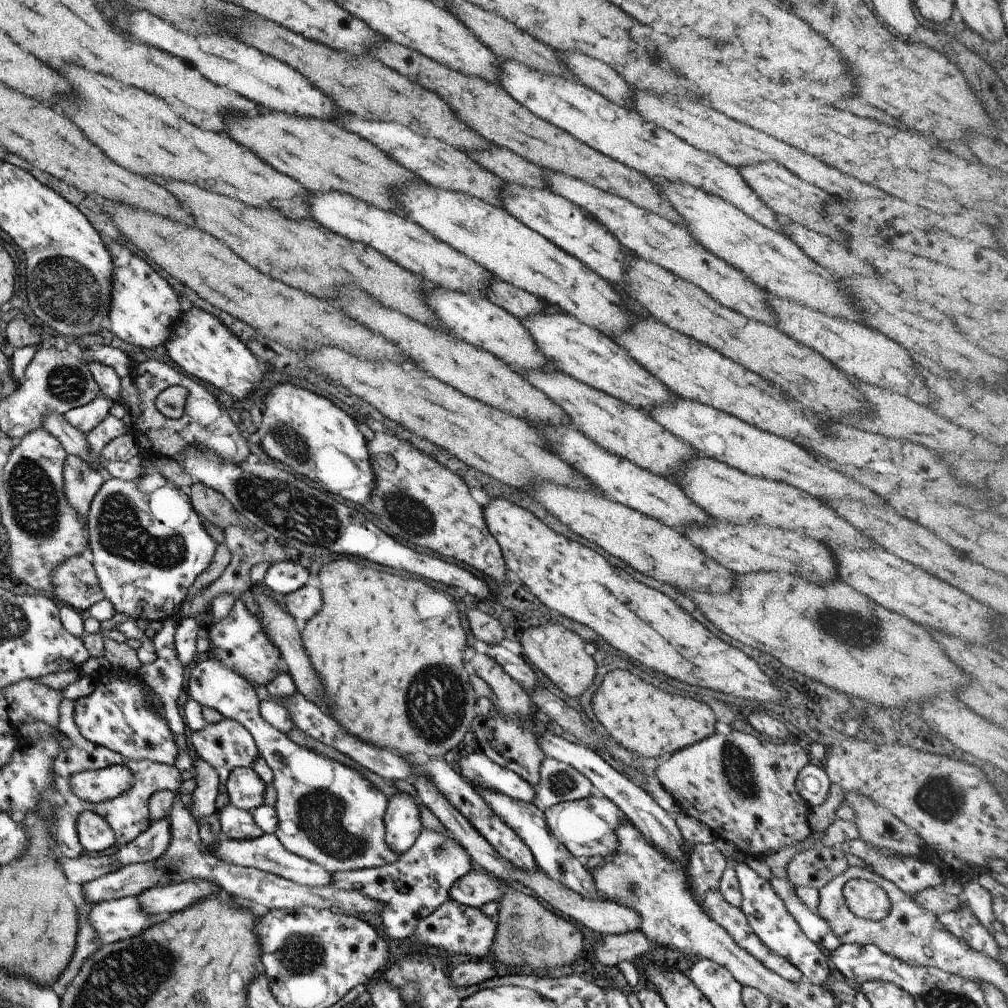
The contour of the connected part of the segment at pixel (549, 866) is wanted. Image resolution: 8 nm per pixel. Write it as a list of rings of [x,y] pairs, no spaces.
[[[475,788],[475,792],[479,794],[479,798],[487,804],[487,808],[501,820],[501,822],[513,830],[517,834],[517,838],[525,844],[525,846],[531,851],[533,860],[536,867],[549,878],[549,880],[555,880],[563,886],[567,886],[567,890],[571,890],[573,894],[579,894],[581,898],[587,898],[587,900],[599,900],[603,902],[606,900],[595,890],[593,886],[593,878],[591,878],[590,872],[584,867],[581,859],[575,858],[555,836],[549,830],[548,825],[545,822],[544,812],[535,808],[533,803],[523,802],[521,800],[515,800],[501,794],[501,792],[495,792],[495,790],[487,790],[487,788]]]

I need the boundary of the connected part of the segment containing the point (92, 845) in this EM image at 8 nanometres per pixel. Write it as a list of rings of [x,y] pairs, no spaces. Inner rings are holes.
[[[85,810],[76,816],[75,828],[81,848],[87,852],[103,852],[115,845],[115,836],[109,825],[95,812]]]

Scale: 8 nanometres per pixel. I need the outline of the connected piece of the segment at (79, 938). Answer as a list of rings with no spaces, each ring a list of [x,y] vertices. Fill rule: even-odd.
[[[81,896],[81,899],[85,910],[84,912],[80,912],[78,917],[79,928],[77,928],[74,950],[71,954],[71,958],[69,958],[69,962],[67,962],[67,966],[65,966],[63,972],[59,974],[59,978],[55,980],[55,984],[51,985],[53,992],[55,992],[58,997],[65,992],[65,986],[67,986],[67,984],[71,982],[71,979],[77,974],[77,970],[81,968],[81,964],[85,962],[85,958],[89,958],[95,950],[99,950],[99,948],[103,946],[103,942],[99,942],[99,940],[97,940],[95,930],[93,930],[93,928],[89,926],[89,922],[85,920],[85,916],[87,916],[89,908],[91,908],[91,906],[95,906],[95,904],[85,902],[85,900],[83,900],[83,896]]]

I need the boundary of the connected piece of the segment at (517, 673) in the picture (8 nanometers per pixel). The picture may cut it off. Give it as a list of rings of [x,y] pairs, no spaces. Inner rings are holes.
[[[488,645],[485,652],[491,660],[495,660],[501,668],[517,683],[520,684],[525,690],[535,690],[535,688],[541,688],[538,686],[538,679],[535,673],[529,668],[528,664],[519,655],[511,653],[509,650],[501,647],[501,645]]]

